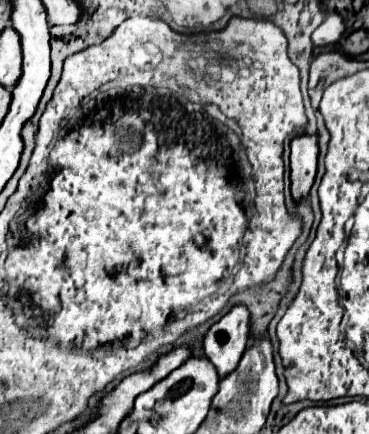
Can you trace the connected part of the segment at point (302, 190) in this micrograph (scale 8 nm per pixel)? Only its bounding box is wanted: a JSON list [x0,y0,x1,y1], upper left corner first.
[290,135,318,199]

